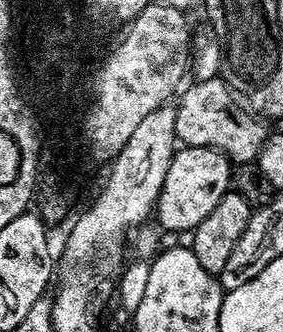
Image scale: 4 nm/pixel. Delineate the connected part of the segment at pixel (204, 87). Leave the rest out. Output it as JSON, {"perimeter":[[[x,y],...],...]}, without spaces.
{"perimeter":[[[220,78],[190,83],[181,101],[176,101],[175,134],[182,145],[190,148],[214,148],[225,153],[234,165],[256,161],[261,152],[263,131],[258,121],[239,103],[232,88]]]}

